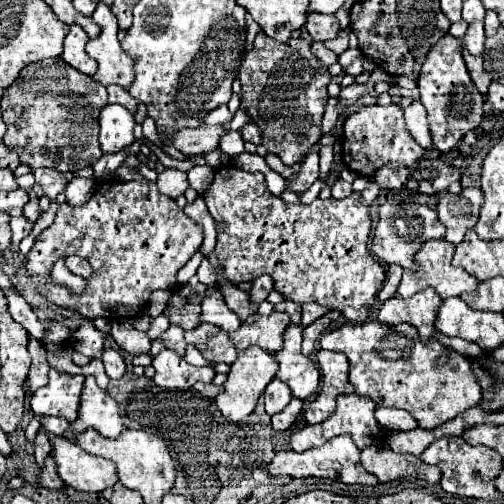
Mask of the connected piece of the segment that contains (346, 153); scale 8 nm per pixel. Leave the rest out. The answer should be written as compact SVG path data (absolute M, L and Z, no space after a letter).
M397 104L389 106L365 106L353 116L345 120L345 130L343 130L343 160L347 168L357 172L359 176L371 176L375 170L389 162L399 162L403 166L413 166L421 156L423 148L411 138L405 120L403 120L403 110Z

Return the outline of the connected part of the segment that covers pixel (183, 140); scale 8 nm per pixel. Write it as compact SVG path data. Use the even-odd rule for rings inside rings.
M201 126L195 130L191 130L191 128L179 130L175 134L175 138L165 138L159 132L159 138L163 140L163 144L175 146L183 154L207 154L207 152L217 150L223 134L227 134L227 130L223 130L223 126Z

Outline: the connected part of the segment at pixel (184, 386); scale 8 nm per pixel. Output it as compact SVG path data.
M161 350L153 358L153 382L167 390L189 390L195 382L211 382L215 370L211 366L191 366L171 350Z

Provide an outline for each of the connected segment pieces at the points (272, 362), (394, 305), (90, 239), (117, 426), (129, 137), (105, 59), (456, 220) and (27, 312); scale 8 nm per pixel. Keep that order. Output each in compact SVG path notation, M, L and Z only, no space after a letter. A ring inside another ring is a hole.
M249 346L247 350L243 350L231 364L231 372L227 376L227 382L223 384L223 392L217 396L217 406L221 414L229 422L241 422L255 410L259 396L263 394L265 386L275 378L275 374L277 374L277 360L273 354L261 350L259 346Z
M427 288L423 292L413 294L411 298L399 298L393 296L391 300L383 302L379 310L379 322L387 324L401 324L407 322L419 330L419 338L423 344L429 342L429 338L435 336L435 318L439 314L439 306L443 300L435 290Z
M137 176L131 182L103 182L97 186L93 198L89 202L85 202L83 206L75 208L75 206L69 206L67 202L59 204L55 222L37 236L31 252L23 260L23 264L27 268L27 276L35 278L37 292L41 296L45 296L55 306L61 306L65 310L81 314L87 320L135 318L145 310L153 290L175 288L175 274L199 250L199 246L203 242L203 228L197 222L193 222L191 218L187 218L187 214L177 206L177 202L173 198L163 196L157 190L155 182L151 186L149 184L145 186L145 184L147 182L141 176ZM71 254L77 254L77 256L89 260L89 264L93 268L93 274L87 278L87 290L83 290L83 294L79 294L79 296L75 296L71 290L55 284L51 280L53 264L61 258L71 256Z
M87 376L87 380L85 380L83 392L81 392L81 402L79 402L79 418L69 426L71 442L73 442L73 436L79 436L83 430L89 430L89 428L97 430L105 438L117 438L125 428L123 420L121 420L121 414L119 414L119 408L117 408L117 402L105 390L101 390L97 386L93 376Z
M107 104L99 116L101 132L99 132L99 146L103 154L115 154L135 142L133 128L135 120L131 112L119 104Z
M99 2L97 10L93 12L93 20L101 26L101 36L87 42L87 54L97 60L99 70L93 76L99 84L105 88L109 84L119 84L121 88L129 90L133 82L133 58L123 52L119 40L117 40L117 22L111 14L109 6Z
M463 188L457 196L439 198L438 218L447 228L444 239L459 244L465 232L477 224L481 204L483 192L479 188Z
M5 292L7 300L9 300L9 314L13 316L15 322L19 322L31 338L43 340L43 331L45 326L43 322L37 318L37 314L31 310L31 306L25 302L25 298L17 292Z

